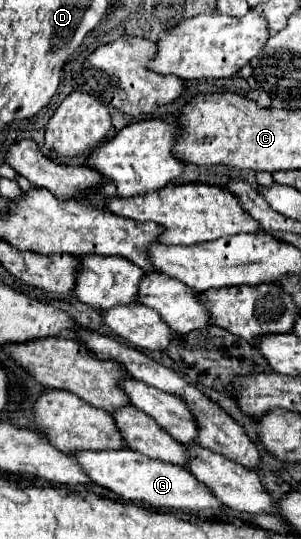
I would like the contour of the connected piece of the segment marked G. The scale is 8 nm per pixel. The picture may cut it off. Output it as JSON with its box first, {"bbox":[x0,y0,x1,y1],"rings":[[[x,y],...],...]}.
{"bbox":[76,451,222,511],"rings":[[[82,451],[76,453],[76,459],[96,485],[114,491],[126,501],[140,501],[152,507],[180,511],[218,509],[222,505],[220,499],[214,499],[210,487],[202,487],[202,483],[198,483],[198,479],[194,479],[194,475],[190,475],[190,471],[186,471],[184,467],[138,455],[138,451]]]}

